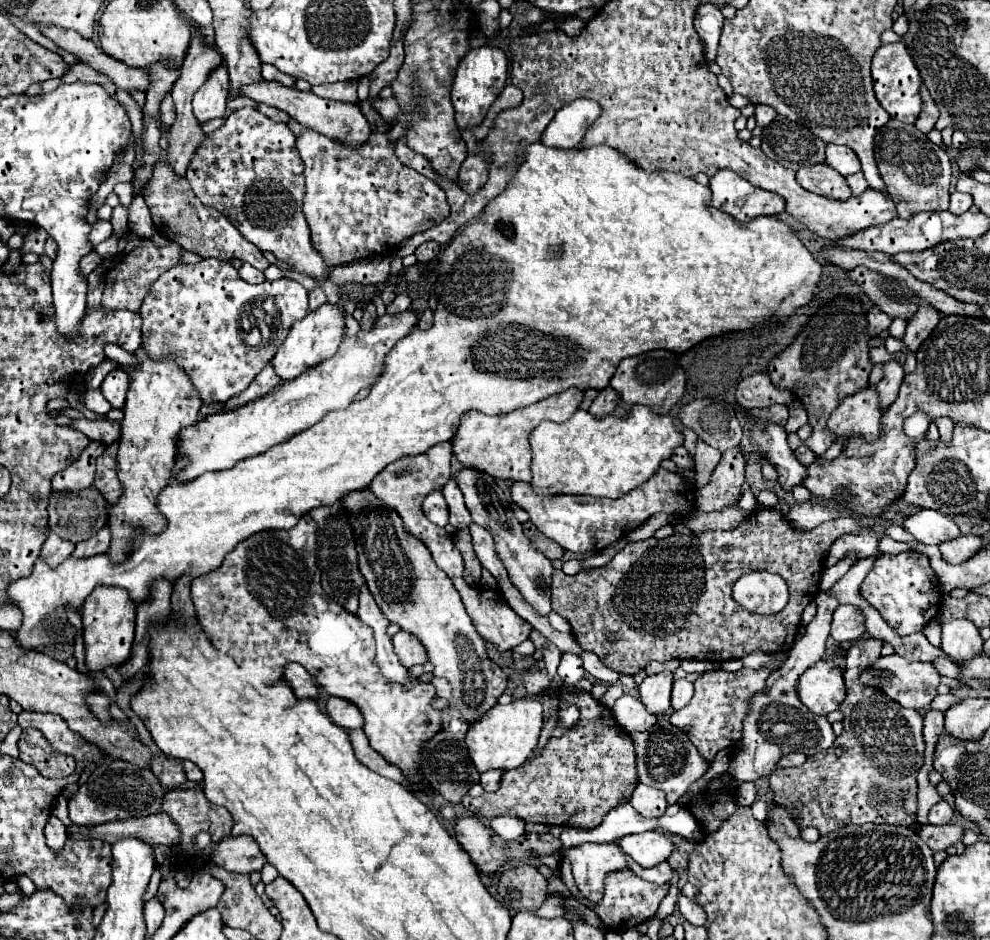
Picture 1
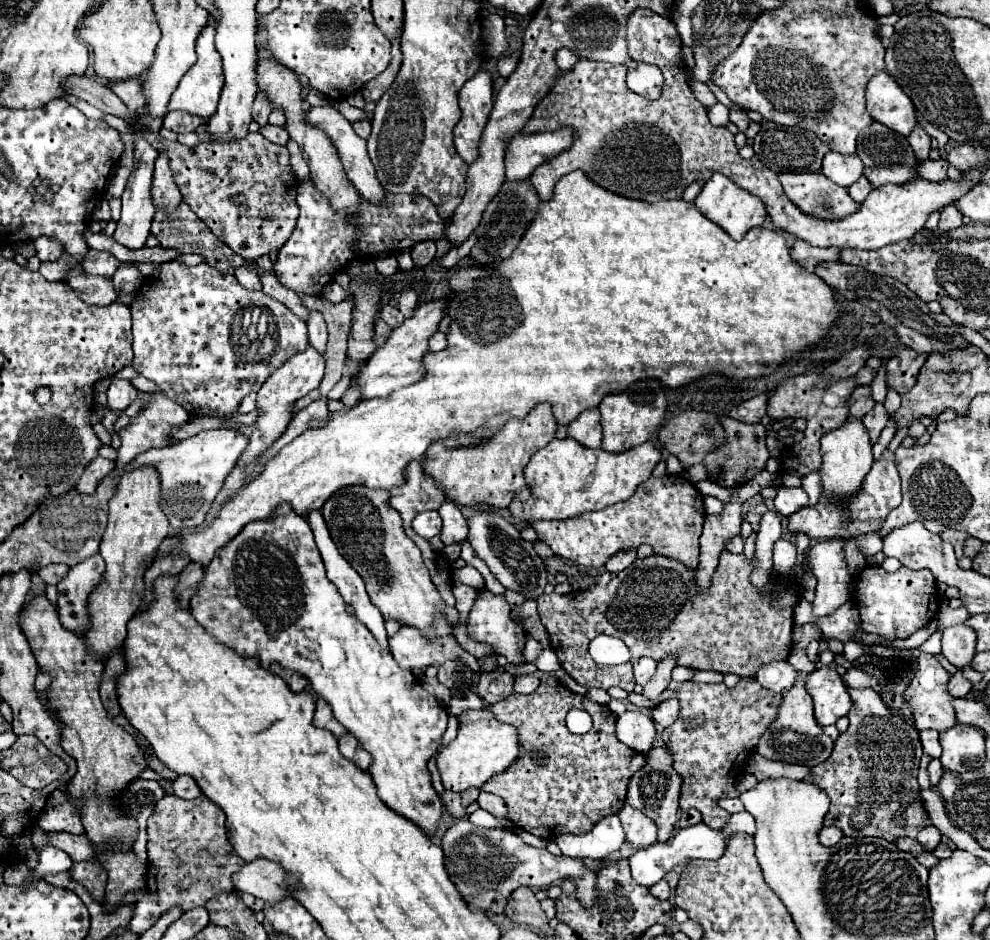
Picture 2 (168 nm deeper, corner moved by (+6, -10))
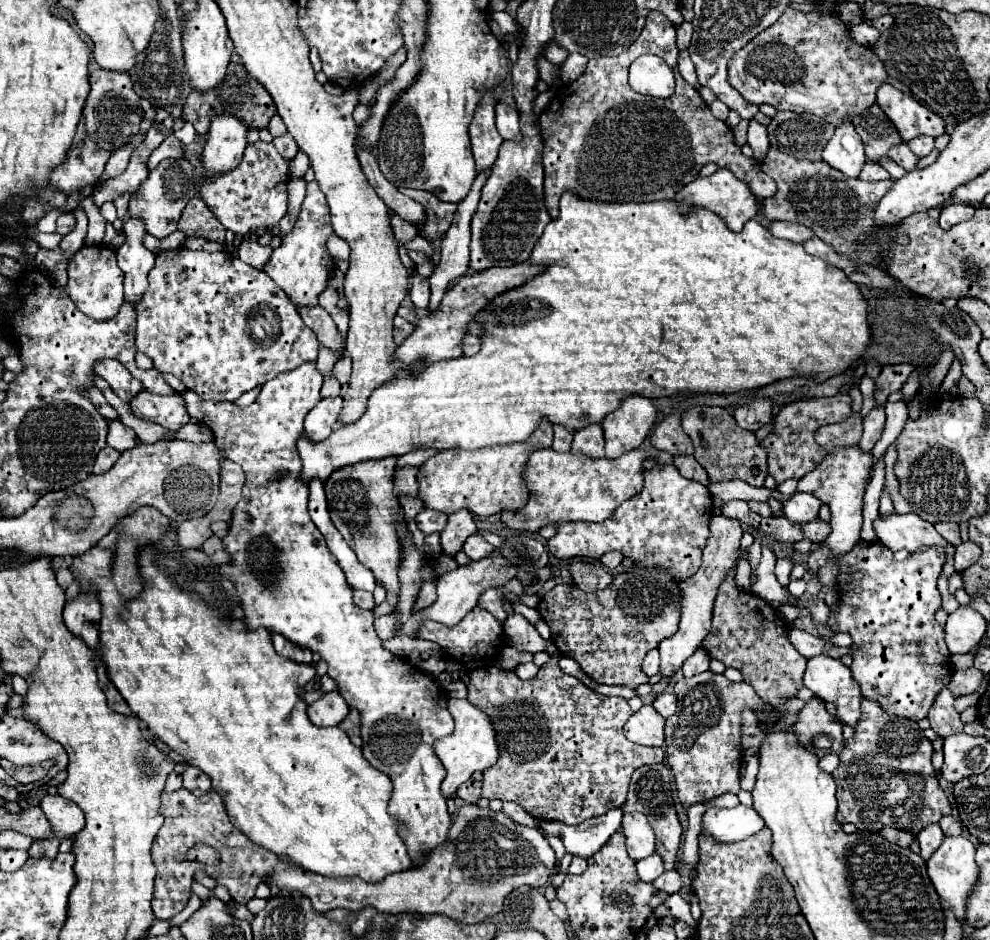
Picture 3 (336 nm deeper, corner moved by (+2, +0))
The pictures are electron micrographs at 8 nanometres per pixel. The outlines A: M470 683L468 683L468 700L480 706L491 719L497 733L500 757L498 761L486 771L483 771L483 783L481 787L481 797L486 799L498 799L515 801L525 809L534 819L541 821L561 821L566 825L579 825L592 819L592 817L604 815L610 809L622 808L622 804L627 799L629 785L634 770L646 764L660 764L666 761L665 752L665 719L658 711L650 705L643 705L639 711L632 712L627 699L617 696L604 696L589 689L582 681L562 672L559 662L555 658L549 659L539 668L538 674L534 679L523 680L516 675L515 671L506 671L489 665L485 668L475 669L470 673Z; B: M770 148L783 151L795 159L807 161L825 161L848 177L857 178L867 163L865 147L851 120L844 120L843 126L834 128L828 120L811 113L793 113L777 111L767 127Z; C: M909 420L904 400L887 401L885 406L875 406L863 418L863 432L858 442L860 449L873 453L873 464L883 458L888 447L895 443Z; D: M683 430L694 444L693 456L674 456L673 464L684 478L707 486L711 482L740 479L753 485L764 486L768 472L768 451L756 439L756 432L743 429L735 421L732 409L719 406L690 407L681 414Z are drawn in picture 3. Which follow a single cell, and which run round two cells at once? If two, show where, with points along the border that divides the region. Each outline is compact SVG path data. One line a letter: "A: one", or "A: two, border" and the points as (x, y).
A: two, border (633, 712), (622, 727), (623, 734), (632, 742), (663, 747)
B: two, border (835, 128), (833, 135), (821, 151), (822, 159)
C: two, border (885, 406), (883, 427), (871, 452)
D: two, border (693, 455), (703, 468), (711, 481)

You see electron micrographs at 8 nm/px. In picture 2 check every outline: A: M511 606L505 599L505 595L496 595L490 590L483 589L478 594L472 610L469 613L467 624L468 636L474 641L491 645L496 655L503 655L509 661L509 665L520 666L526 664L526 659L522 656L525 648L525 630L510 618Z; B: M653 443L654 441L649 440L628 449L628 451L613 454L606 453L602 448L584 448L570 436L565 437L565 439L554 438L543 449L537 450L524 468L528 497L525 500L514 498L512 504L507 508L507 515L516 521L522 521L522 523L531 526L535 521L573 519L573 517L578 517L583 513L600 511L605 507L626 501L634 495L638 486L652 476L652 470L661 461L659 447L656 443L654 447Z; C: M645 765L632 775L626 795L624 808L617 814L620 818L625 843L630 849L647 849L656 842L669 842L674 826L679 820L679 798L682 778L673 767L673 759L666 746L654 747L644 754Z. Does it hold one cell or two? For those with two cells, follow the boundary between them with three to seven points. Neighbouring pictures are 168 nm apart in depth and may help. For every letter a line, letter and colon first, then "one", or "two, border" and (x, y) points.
A: one
B: one
C: two, border (626, 803), (641, 810), (655, 824), (657, 841)

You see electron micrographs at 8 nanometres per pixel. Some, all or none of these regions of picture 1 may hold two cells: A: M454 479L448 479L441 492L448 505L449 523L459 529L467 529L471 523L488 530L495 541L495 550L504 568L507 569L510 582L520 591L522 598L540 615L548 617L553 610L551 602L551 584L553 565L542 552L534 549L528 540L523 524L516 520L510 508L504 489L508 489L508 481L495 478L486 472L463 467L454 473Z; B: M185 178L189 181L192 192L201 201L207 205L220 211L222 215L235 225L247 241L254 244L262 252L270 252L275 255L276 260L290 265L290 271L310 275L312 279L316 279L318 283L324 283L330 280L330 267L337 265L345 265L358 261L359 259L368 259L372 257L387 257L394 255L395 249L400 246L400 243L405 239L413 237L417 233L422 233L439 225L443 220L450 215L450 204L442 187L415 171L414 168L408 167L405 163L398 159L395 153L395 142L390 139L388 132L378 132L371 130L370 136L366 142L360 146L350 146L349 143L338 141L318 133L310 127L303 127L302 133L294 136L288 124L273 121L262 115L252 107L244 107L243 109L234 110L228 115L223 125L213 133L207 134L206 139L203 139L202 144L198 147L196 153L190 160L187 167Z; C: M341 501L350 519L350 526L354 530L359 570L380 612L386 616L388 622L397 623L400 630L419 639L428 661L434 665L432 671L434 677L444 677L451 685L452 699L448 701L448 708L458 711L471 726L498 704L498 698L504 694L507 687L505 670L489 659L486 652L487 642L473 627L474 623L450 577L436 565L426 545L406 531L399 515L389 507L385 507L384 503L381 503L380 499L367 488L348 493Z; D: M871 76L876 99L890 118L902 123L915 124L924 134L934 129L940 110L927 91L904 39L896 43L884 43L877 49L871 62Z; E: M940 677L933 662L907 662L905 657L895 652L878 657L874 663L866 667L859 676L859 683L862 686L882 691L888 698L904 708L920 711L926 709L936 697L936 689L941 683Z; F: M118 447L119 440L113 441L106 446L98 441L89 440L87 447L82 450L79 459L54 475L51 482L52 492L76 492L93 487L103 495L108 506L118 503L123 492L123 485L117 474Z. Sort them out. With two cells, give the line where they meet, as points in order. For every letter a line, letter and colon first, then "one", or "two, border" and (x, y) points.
A: two, border (455, 480), (463, 496), (465, 507), (473, 521)
B: two, border (295, 136), (295, 146), (304, 168), (303, 215), (309, 227), (311, 244), (328, 265)
C: one
D: two, border (922, 81), (918, 88), (922, 105), (915, 123)
E: one
F: two, border (105, 446), (94, 462), (92, 486)

